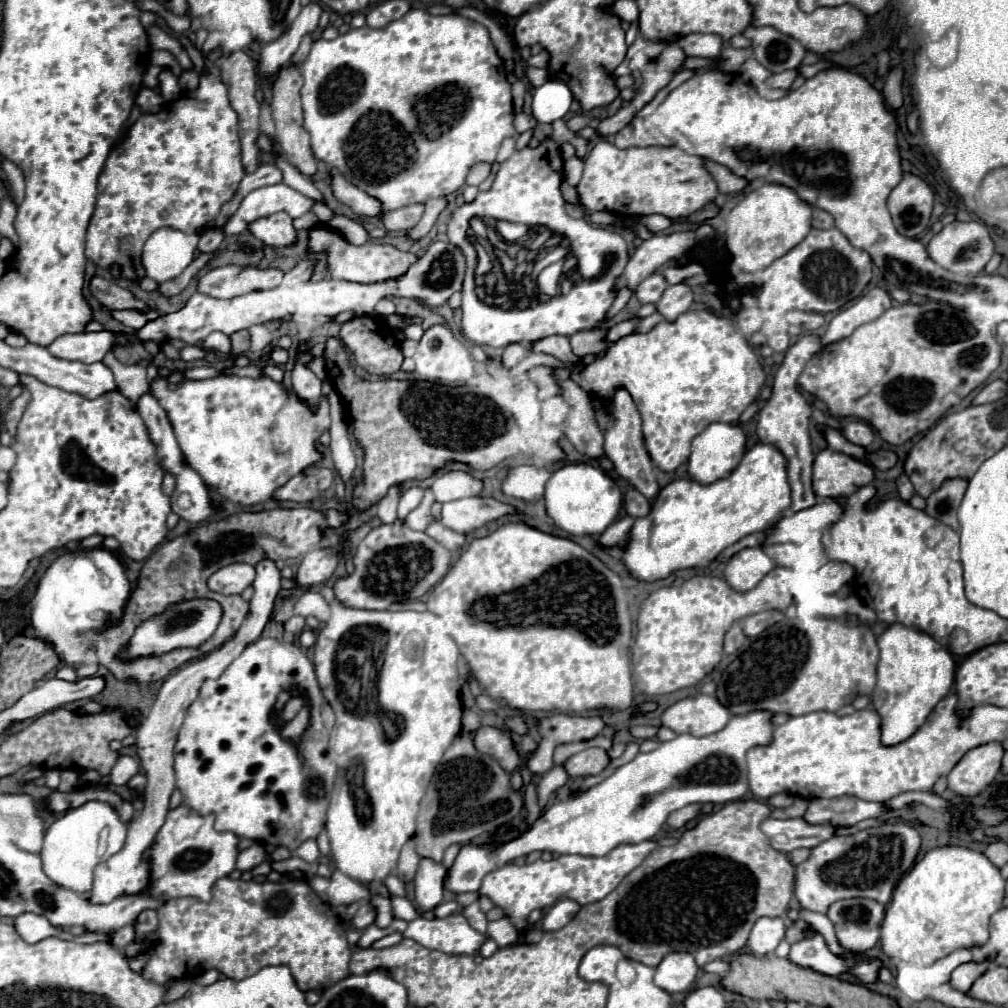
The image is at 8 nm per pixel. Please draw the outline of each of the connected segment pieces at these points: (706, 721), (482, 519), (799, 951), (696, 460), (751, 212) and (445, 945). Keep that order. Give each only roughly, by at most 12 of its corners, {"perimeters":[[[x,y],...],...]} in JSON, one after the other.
{"perimeters":[[[715,696],[671,704],[661,722],[677,734],[707,736],[731,716]],[[473,496],[443,504],[441,522],[461,534],[515,508]],[[823,936],[793,942],[787,958],[801,968],[859,984],[877,982],[883,962],[833,954]],[[709,424],[691,443],[688,475],[711,484],[737,468],[745,434]],[[763,182],[725,218],[731,266],[767,268],[811,230],[813,206]],[[461,914],[409,922],[403,938],[445,954],[475,954],[483,934]]]}

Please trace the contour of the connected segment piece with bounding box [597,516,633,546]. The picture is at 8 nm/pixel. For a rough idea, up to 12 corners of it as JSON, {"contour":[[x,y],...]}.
{"contour":[[633,518],[617,520],[599,536],[601,546],[623,546]]}

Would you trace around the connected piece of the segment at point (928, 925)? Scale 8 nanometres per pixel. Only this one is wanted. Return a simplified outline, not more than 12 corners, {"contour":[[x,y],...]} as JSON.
{"contour":[[929,850],[881,924],[889,958],[931,966],[989,940],[1005,880],[985,854]]}

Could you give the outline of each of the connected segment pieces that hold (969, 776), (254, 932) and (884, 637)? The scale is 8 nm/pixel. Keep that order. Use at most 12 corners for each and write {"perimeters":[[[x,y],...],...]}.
{"perimeters":[[[997,742],[969,750],[947,776],[949,790],[979,796],[1001,770]],[[301,874],[225,877],[173,898],[149,956],[155,984],[289,966],[301,992],[349,976],[339,918]],[[891,624],[873,706],[883,744],[907,740],[953,686],[953,654]]]}

